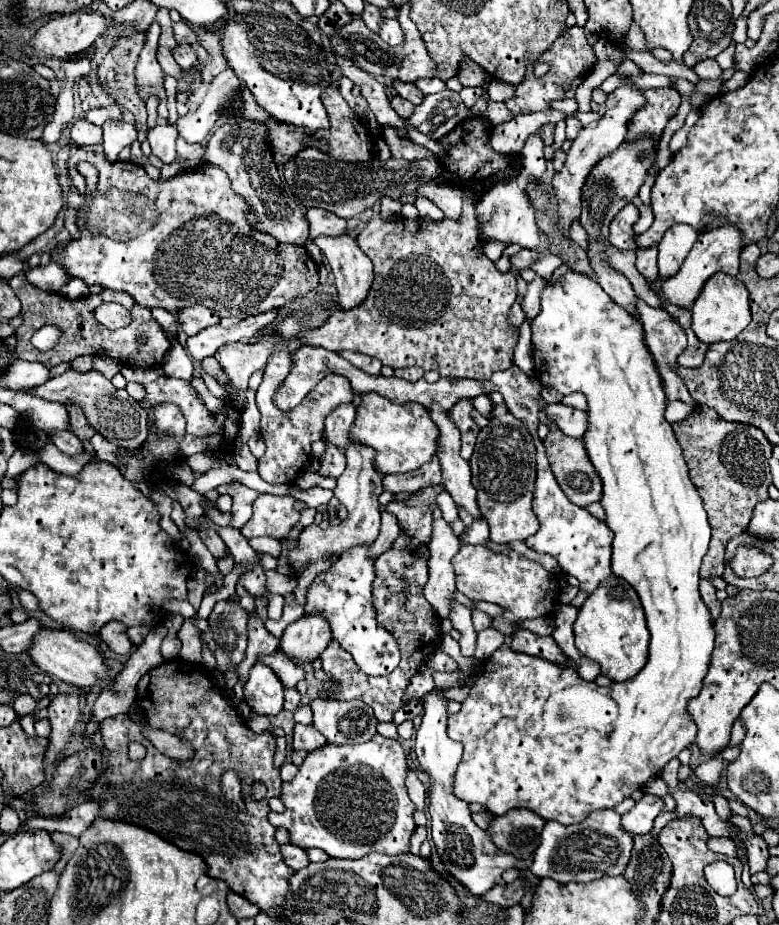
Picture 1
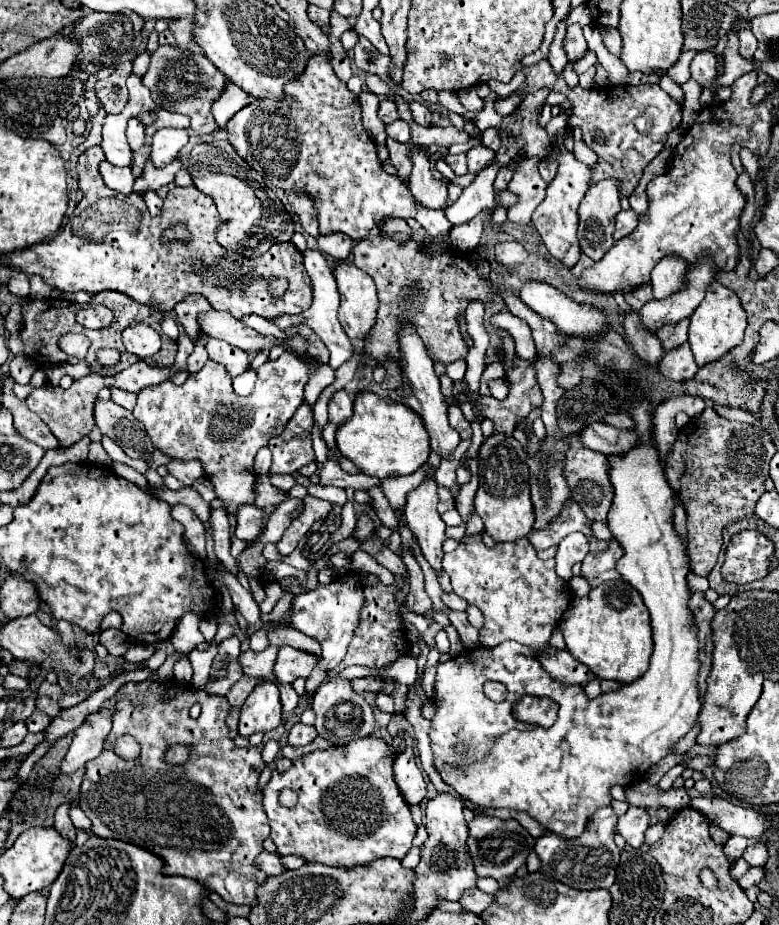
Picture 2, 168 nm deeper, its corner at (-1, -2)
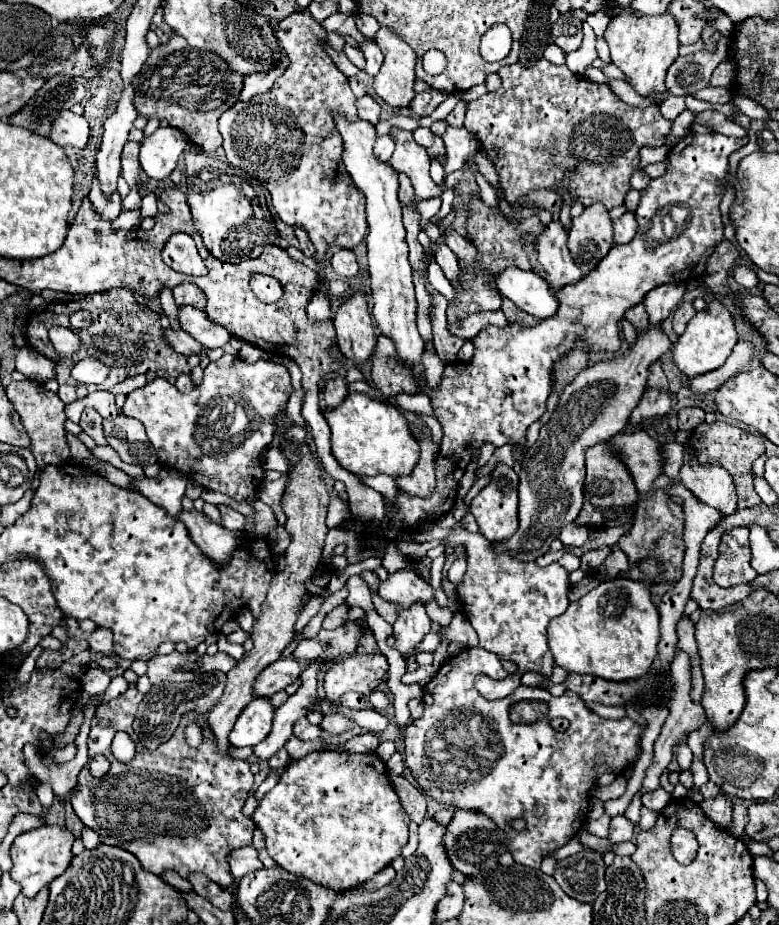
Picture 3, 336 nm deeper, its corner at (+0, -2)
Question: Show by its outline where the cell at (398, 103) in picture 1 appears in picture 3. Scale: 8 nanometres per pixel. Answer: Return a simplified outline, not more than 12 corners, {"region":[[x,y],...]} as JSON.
{"region":[[372,96],[358,102],[358,118],[378,124],[380,106]]}

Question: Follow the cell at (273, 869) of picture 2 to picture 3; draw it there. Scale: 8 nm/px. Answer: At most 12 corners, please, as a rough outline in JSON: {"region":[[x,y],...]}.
{"region":[[254,846],[230,852],[234,880],[262,868]]}

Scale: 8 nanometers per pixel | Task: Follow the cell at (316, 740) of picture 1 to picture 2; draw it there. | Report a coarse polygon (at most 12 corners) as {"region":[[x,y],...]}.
{"region":[[293,724],[289,746],[305,746],[317,738],[315,726]]}

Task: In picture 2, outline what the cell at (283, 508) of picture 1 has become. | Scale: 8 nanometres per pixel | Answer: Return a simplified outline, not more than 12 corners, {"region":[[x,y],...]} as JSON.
{"region":[[245,504],[237,514],[235,536],[253,542],[263,530],[263,508]]}

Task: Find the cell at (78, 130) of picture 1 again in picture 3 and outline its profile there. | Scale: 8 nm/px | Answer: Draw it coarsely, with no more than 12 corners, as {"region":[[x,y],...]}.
{"region":[[70,110],[52,120],[50,140],[64,148],[84,148],[88,122]]}

